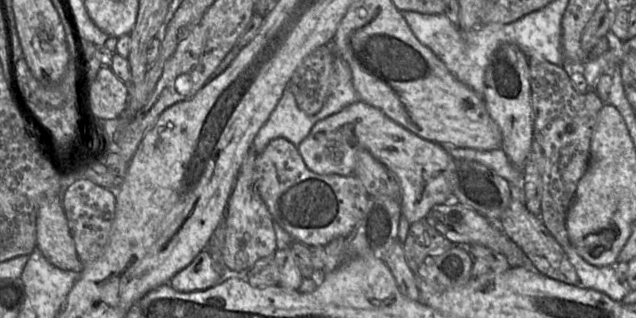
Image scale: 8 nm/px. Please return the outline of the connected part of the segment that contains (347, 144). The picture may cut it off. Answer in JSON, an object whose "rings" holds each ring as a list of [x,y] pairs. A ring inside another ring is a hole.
{"rings":[[[362,101],[352,103],[316,122],[297,149],[311,171],[341,176],[353,175],[358,151],[367,150],[398,178],[402,216],[410,224],[424,220],[435,205],[458,202],[453,194],[454,159],[449,152],[440,144],[421,138],[391,120],[381,110]]]}

